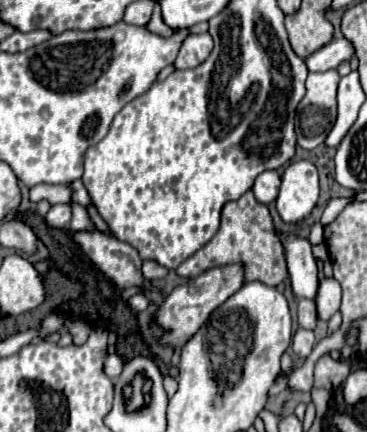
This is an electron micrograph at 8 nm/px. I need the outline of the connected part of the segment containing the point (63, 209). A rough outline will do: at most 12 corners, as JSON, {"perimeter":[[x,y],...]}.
{"perimeter":[[54,204],[44,216],[50,228],[64,228],[70,222],[68,204]]}

